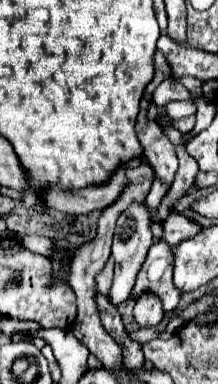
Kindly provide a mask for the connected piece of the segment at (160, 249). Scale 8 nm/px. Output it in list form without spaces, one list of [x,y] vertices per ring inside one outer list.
[[[152,244],[136,278],[134,300],[144,292],[152,292],[160,298],[164,312],[172,312],[180,302],[180,292],[172,284],[172,262],[172,248],[168,244]]]

